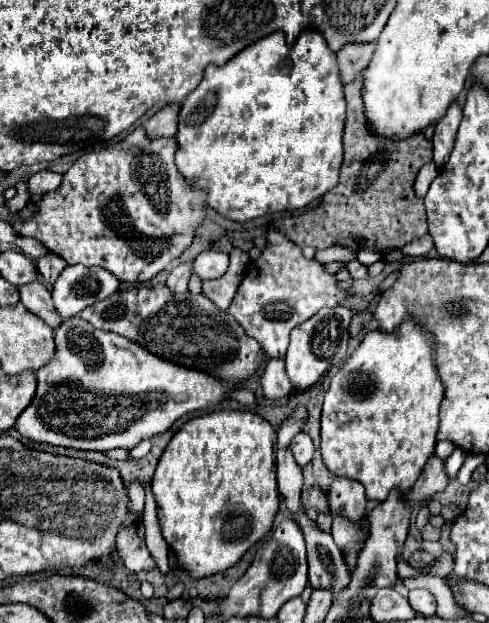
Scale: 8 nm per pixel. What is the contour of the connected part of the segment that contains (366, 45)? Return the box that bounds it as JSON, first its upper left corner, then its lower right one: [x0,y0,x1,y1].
[337,42,375,84]

